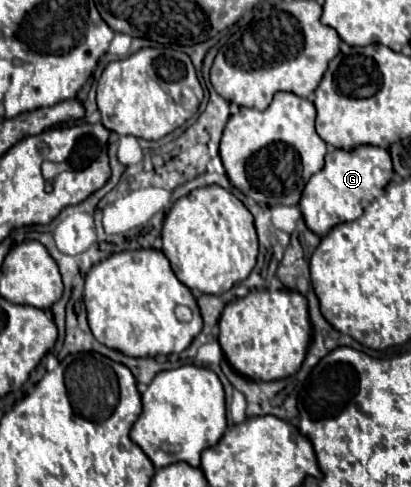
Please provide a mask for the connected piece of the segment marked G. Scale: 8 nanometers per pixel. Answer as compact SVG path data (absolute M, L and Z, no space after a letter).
M360 145L348 153L336 147L328 147L326 163L322 171L318 171L316 175L308 179L302 191L302 199L298 203L304 215L306 227L316 235L324 235L338 223L358 219L364 211L364 205L382 195L392 175L394 175L394 169L392 169L392 161L386 149Z

